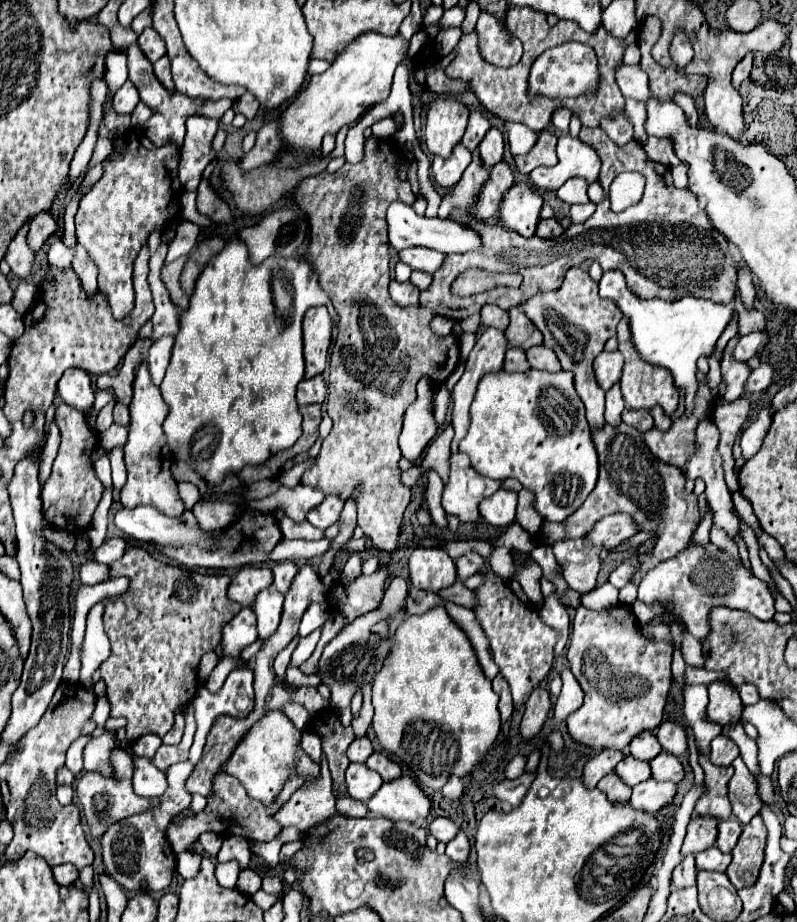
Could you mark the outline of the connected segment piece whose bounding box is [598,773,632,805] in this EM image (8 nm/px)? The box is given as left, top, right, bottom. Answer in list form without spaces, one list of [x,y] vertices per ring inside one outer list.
[[[608,773],[608,775],[598,783],[598,789],[600,789],[602,793],[606,793],[608,801],[612,801],[612,803],[622,803],[622,805],[630,799],[630,793],[632,793],[632,789],[630,789],[628,785],[624,785],[614,773]]]

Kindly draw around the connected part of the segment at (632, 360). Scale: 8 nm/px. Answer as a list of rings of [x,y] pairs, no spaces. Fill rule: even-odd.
[[[622,319],[618,323],[618,351],[624,355],[626,363],[624,363],[624,371],[622,371],[622,379],[620,379],[620,385],[622,385],[622,397],[626,401],[626,407],[628,409],[652,409],[656,405],[660,405],[664,409],[664,413],[670,417],[676,407],[678,407],[678,389],[674,385],[674,379],[672,379],[672,373],[668,369],[662,369],[662,367],[652,367],[650,363],[642,361],[640,355],[636,353],[634,345],[632,345],[632,339],[630,339],[630,329],[628,329],[628,321]]]

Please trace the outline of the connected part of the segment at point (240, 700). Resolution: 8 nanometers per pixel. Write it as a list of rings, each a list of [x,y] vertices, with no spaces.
[[[238,665],[236,669],[232,669],[232,673],[228,675],[224,687],[216,693],[211,695],[210,692],[197,692],[192,705],[194,705],[194,715],[196,715],[196,723],[198,723],[198,731],[196,731],[196,737],[194,737],[194,743],[192,743],[192,749],[190,749],[190,757],[188,761],[192,765],[196,765],[202,757],[202,749],[204,749],[204,743],[206,743],[206,735],[214,723],[214,719],[218,715],[232,715],[232,717],[246,717],[252,707],[254,707],[254,689],[252,689],[252,669],[248,665]]]

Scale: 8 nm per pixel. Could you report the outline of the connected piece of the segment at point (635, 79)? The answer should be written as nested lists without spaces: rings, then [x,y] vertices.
[[[620,65],[616,71],[616,83],[626,99],[634,99],[640,103],[646,103],[650,99],[648,75],[640,67]]]

